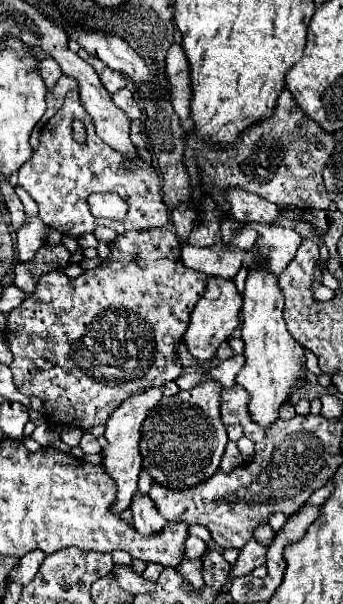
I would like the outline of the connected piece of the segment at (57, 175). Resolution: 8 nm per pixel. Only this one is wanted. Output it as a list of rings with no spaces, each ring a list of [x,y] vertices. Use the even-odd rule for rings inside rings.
[[[67,93],[61,111],[47,123],[41,131],[39,147],[33,151],[33,157],[19,169],[19,185],[35,199],[39,205],[39,217],[49,227],[59,229],[63,235],[79,237],[83,233],[93,233],[97,227],[109,227],[117,233],[133,230],[149,230],[151,223],[155,227],[165,227],[169,223],[169,213],[161,199],[159,175],[155,169],[137,159],[135,163],[123,167],[123,159],[117,151],[105,145],[93,127],[89,113],[79,101],[79,93]],[[79,119],[87,129],[87,141],[77,143],[71,137],[71,123]],[[92,193],[117,193],[129,206],[127,217],[123,221],[93,217],[87,209],[87,197]]]

